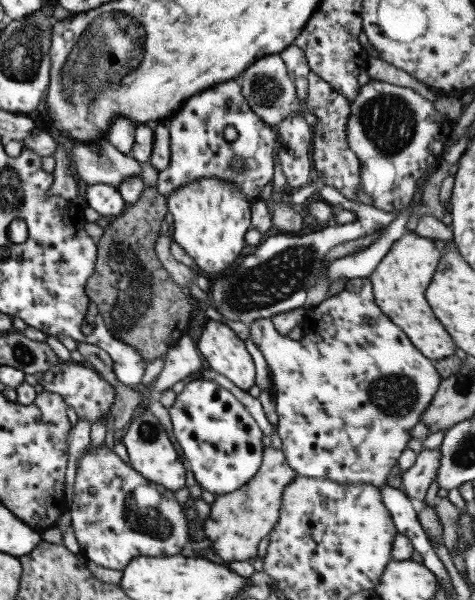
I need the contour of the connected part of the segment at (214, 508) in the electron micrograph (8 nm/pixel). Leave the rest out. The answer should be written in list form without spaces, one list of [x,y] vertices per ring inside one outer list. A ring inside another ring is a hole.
[[[264,447],[256,474],[237,490],[216,495],[209,506],[208,518],[202,520],[203,535],[211,542],[211,555],[224,564],[233,560],[254,560],[258,542],[269,534],[278,520],[282,491],[296,476],[280,450]]]

